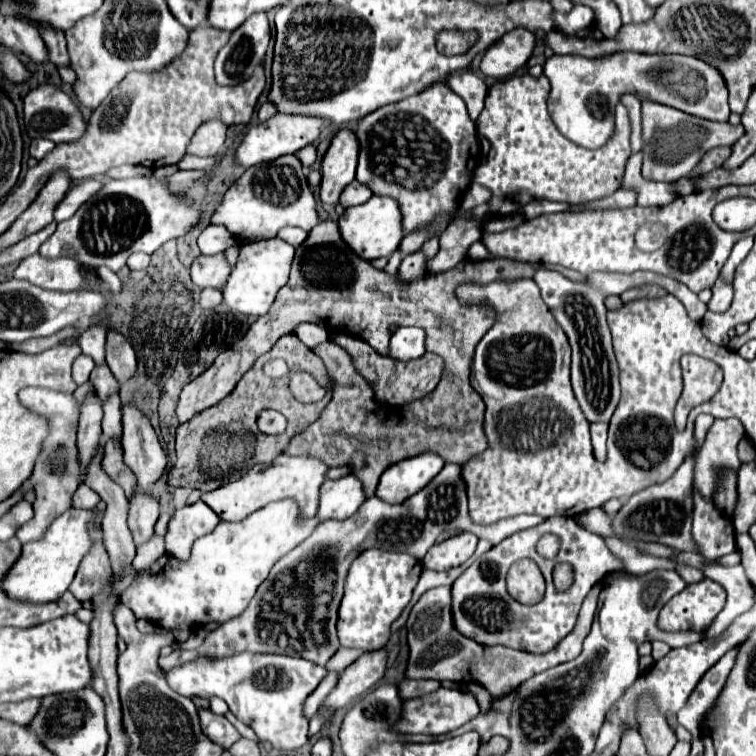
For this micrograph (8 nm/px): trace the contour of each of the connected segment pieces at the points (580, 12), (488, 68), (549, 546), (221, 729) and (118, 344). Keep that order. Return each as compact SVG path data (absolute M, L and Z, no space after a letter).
M573 3L573 9L567 13L553 13L551 19L553 19L553 27L565 35L577 35L583 29L595 27L593 11L579 3Z
M517 27L487 49L487 55L481 57L481 73L503 79L527 63L533 47L535 35L525 27Z
M543 535L541 539L539 539L539 543L537 543L537 553L541 555L541 557L551 557L551 559L555 559L557 557L557 553L559 553L559 539L555 537L555 535Z
M199 709L199 719L201 719L203 733L213 743L221 745L223 749L229 749L237 739L241 739L241 735L237 733L237 729L233 729L233 725L225 717L215 715L209 709Z
M115 331L107 333L107 365L119 383L129 381L137 371L137 357L131 343Z

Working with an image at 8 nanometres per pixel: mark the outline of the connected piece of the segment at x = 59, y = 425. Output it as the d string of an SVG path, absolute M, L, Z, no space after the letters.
M29 387L29 389L21 391L21 399L25 405L29 405L29 409L43 413L51 421L51 437L47 437L47 441L43 443L43 453L39 453L39 461L35 463L33 475L29 479L37 493L37 501L33 503L35 515L31 521L27 521L27 525L23 525L17 531L17 539L21 541L21 545L25 545L25 543L41 539L45 535L47 527L51 525L51 521L55 521L63 511L67 511L71 507L71 495L75 493L75 489L79 485L77 475L75 475L75 469L77 469L75 429L77 429L77 421L79 421L79 411L77 411L77 403L71 393Z

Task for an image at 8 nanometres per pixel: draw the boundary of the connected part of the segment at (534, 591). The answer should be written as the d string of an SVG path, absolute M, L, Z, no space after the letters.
M521 559L509 569L506 583L507 591L513 597L517 597L519 603L525 603L525 605L537 603L539 597L543 597L543 593L545 593L543 575L541 575L539 567L529 559Z

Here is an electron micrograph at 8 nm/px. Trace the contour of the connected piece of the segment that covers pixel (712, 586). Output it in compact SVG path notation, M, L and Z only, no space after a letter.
M711 579L687 585L661 609L659 629L667 633L703 631L725 607L725 597L725 589Z

